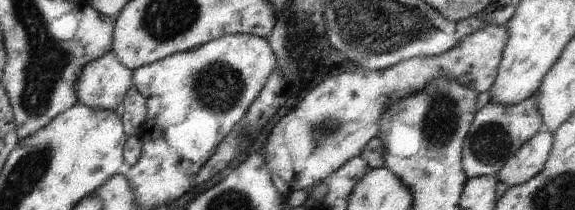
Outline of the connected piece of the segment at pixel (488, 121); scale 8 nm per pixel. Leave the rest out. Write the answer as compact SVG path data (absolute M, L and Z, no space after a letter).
M528 98L519 104L505 106L489 101L479 111L469 127L467 136L462 144L462 166L467 178L479 176L497 176L525 142L543 129L543 118L537 110L537 100Z

